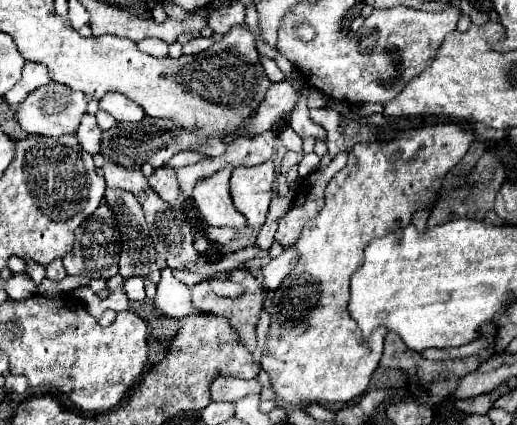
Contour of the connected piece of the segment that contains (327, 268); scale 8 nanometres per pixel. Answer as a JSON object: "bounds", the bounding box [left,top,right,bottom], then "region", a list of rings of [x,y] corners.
{"bounds":[262,123,474,409],"region":[[[440,123],[402,131],[398,139],[390,143],[356,143],[348,153],[346,167],[336,173],[326,187],[326,205],[322,213],[314,221],[306,223],[306,229],[294,245],[300,253],[294,273],[290,273],[290,277],[286,277],[286,281],[272,291],[266,301],[266,311],[270,313],[270,337],[266,341],[268,355],[262,357],[262,369],[270,373],[274,391],[284,403],[292,403],[302,409],[304,401],[352,401],[366,391],[382,357],[386,327],[378,327],[370,337],[362,337],[362,331],[348,313],[350,277],[362,263],[362,253],[372,239],[404,229],[410,225],[416,211],[434,207],[442,177],[466,155],[472,141],[474,135],[470,129],[454,123]]]}

